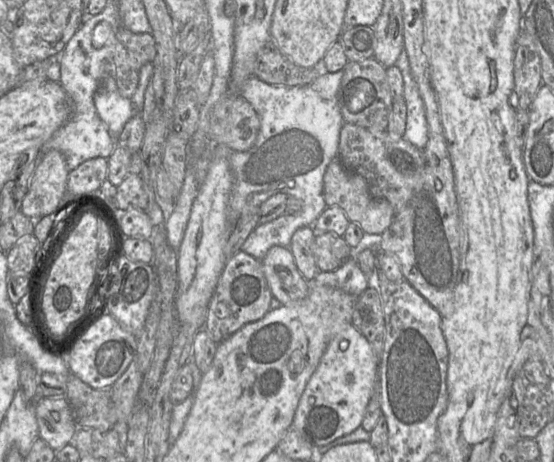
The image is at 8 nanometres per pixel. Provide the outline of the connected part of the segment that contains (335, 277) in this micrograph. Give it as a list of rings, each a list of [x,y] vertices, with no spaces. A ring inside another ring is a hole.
[[[350,256],[333,271],[319,271],[316,285],[340,288],[358,298],[368,288],[368,278],[360,269],[357,257]]]

